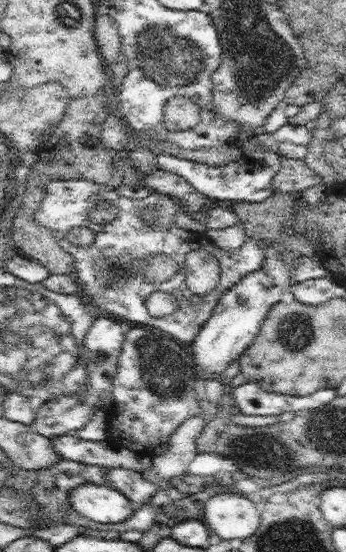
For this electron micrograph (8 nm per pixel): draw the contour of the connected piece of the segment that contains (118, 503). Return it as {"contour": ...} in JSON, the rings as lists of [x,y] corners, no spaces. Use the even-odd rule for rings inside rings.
{"contour":[[[86,482],[76,486],[69,499],[76,513],[101,524],[125,522],[134,513],[126,496],[108,485]]]}

